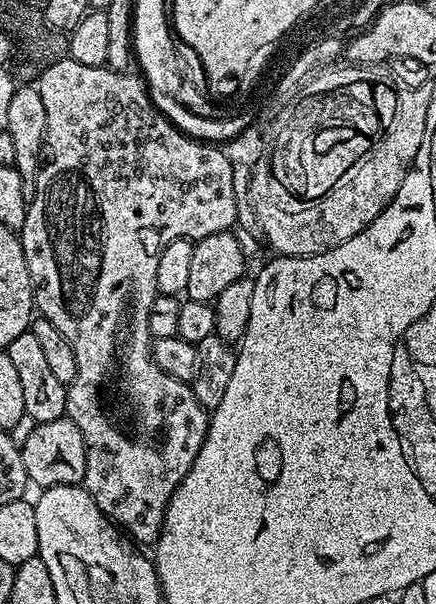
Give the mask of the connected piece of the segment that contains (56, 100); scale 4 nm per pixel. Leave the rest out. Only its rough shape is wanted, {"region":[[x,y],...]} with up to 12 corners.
{"region":[[45,64],[20,232],[84,488],[162,532],[210,424],[152,354],[158,254],[234,163],[134,73]]}

